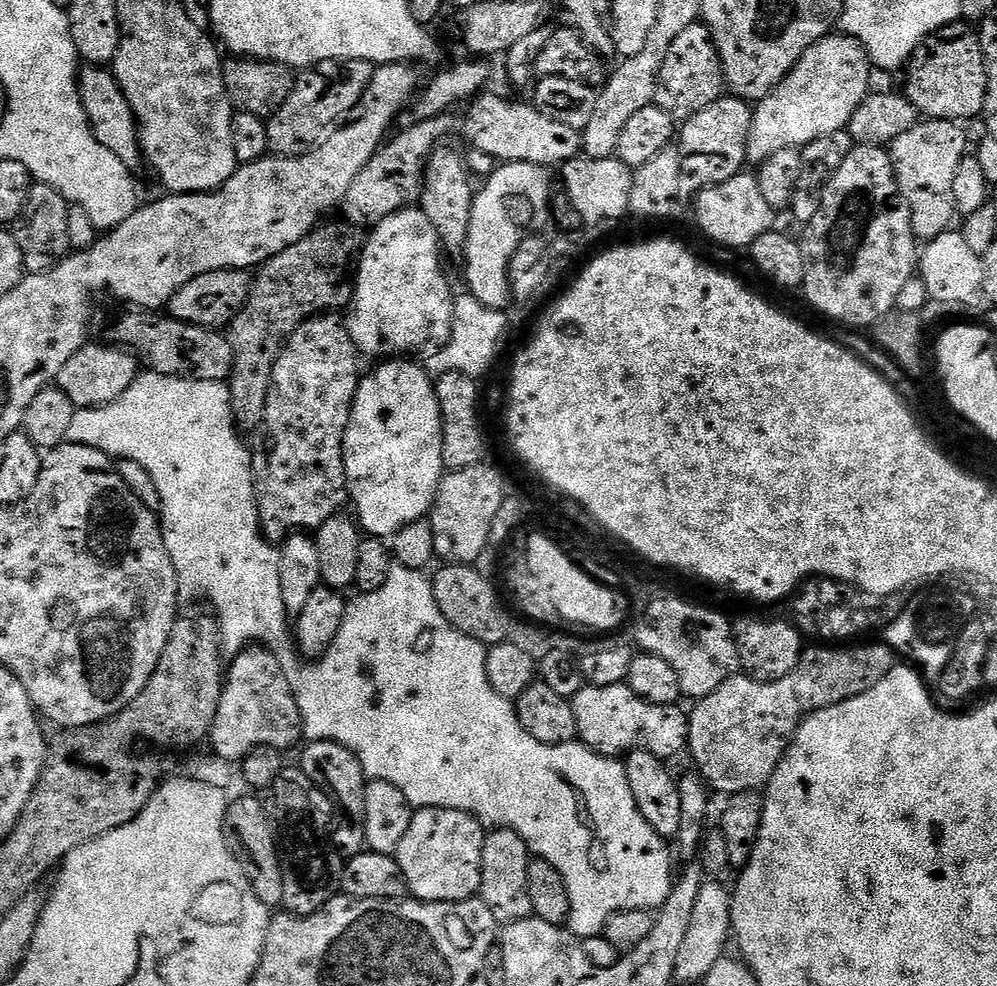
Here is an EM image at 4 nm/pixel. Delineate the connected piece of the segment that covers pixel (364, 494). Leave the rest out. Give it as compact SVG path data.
M408 358L389 359L361 379L344 435L344 469L350 504L356 507L359 527L372 538L391 538L402 526L425 519L432 511L436 492L446 475L442 458L444 431L436 386L433 377L419 363L411 364L410 361Z

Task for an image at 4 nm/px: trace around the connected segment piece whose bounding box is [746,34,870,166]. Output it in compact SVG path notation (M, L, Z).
M829 34L814 42L788 77L753 107L747 163L759 166L770 154L778 154L778 150L802 150L814 138L845 131L850 118L854 118L854 110L870 95L868 68L866 50L853 36Z

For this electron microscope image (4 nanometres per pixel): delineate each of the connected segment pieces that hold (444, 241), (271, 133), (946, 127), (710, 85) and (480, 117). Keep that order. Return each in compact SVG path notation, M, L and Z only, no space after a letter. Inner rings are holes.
M437 147L424 165L424 179L418 207L434 226L436 237L440 240L440 248L447 255L449 252L452 256L463 257L468 247L474 187L472 188L471 182L468 181L468 168L460 161L459 154L444 147Z
M324 60L301 71L292 81L286 102L272 113L267 121L268 147L277 157L302 156L316 147L333 126L339 125L347 117L348 112L360 101L362 94L372 81L374 65L368 60Z
M924 118L906 130L906 134L894 138L890 145L896 190L904 207L908 209L908 221L912 224L912 235L917 241L933 240L953 227L954 174L958 172L960 161L966 155L960 128L961 125L954 120Z
M703 23L691 24L682 30L682 34L678 34L678 38L674 38L674 46L670 46L666 62L662 62L654 103L674 118L687 118L698 114L698 110L706 110L706 106L719 100L723 88L724 73L720 71L720 59L712 45L712 36Z
M488 95L475 97L464 112L464 136L482 155L493 156L496 162L539 164L545 170L551 169L551 164L563 166L581 155L582 133L574 130L574 126L546 118L531 103L515 104Z

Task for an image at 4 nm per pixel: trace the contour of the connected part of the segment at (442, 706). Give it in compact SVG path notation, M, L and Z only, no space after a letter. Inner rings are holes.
M151 370L145 371L143 374L137 375L136 381L131 384L125 392L119 396L112 404L103 404L101 408L77 408L74 414L74 419L70 422L70 430L68 431L67 443L69 444L81 444L82 446L90 446L96 448L99 452L105 452L110 457L119 458L120 460L133 460L138 462L138 466L142 466L142 470L146 470L150 474L150 478L154 482L156 487L156 498L158 501L158 519L160 521L160 529L164 535L164 541L166 542L166 550L170 554L170 558L174 562L174 570L176 571L176 577L178 578L178 586L180 587L180 600L186 602L186 600L209 600L216 609L214 609L215 615L218 617L218 623L220 625L220 643L223 651L228 654L235 654L244 651L245 647L255 642L257 645L263 646L267 651L273 652L278 659L280 659L280 665L282 670L286 674L286 678L290 682L290 690L294 694L294 698L298 702L300 707L300 715L304 718L304 731L310 734L312 740L329 740L335 744L341 744L346 746L351 752L356 755L358 762L362 762L362 770L365 777L368 780L381 780L382 782L390 782L390 786L398 786L398 790L402 790L402 794L406 794L406 798L412 803L413 809L418 808L453 808L454 810L462 810L463 812L469 812L475 820L479 820L484 825L485 829L491 830L494 828L509 828L514 830L523 840L526 842L529 853L533 857L550 862L558 874L562 874L562 882L566 882L566 890L570 894L570 914L568 915L567 927L570 929L573 936L577 938L585 938L589 936L601 935L604 931L604 923L615 914L615 912L625 912L626 910L638 910L639 908L646 908L649 910L659 909L661 904L664 904L668 900L668 895L672 892L672 886L674 883L674 872L672 876L672 862L674 863L673 853L670 851L669 845L663 840L660 835L654 830L650 830L650 822L646 822L646 818L642 818L642 814L638 810L638 806L634 806L634 794L630 794L630 782L626 782L626 770L623 763L619 759L610 756L599 756L593 748L587 748L586 745L579 742L573 742L570 744L540 744L538 738L527 735L522 726L522 722L518 718L516 713L515 703L511 704L509 708L506 708L506 698L502 698L498 694L498 690L494 690L494 686L490 686L490 678L486 674L486 658L488 657L485 645L478 643L474 638L462 635L459 630L454 628L450 622L446 622L446 618L442 614L442 610L438 610L438 602L434 598L432 593L431 579L424 572L415 572L409 568L401 568L399 566L393 567L392 572L386 578L386 582L373 592L365 592L357 595L357 600L349 599L347 601L344 617L342 618L342 630L338 630L338 634L334 638L334 642L328 649L325 650L323 656L319 657L315 662L305 662L299 651L294 647L294 636L290 631L290 614L284 608L282 602L282 582L280 581L280 554L277 545L273 541L269 540L264 535L260 526L260 515L258 514L258 506L256 505L256 481L252 478L252 457L249 449L244 448L244 444L240 441L241 433L238 431L238 425L232 415L232 395L228 392L227 383L218 380L194 380L191 378L185 378L183 376L163 376L157 372Z

